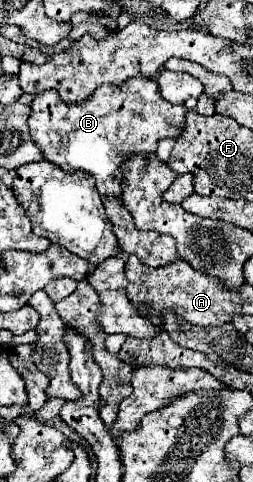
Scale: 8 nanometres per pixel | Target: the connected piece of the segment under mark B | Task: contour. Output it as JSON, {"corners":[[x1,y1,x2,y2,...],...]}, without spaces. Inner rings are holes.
{"corners":[[133,77,125,81,121,87,101,85,93,91,89,99,85,99,83,103,75,103,75,105,61,101,55,89,47,89,35,95,29,107,31,107,31,117,29,117,31,137,43,151,45,159,59,165,67,173,73,173,73,171,91,173,95,177,97,191,103,197,115,197,119,203,121,203,123,161,127,161,127,157,133,157,133,155,145,155,145,157,153,155,157,151,157,141,163,137,179,137,183,133,185,113,187,113,187,107,183,103,173,105,167,99,163,99,159,93,159,83,155,79,145,79,145,77]]}

